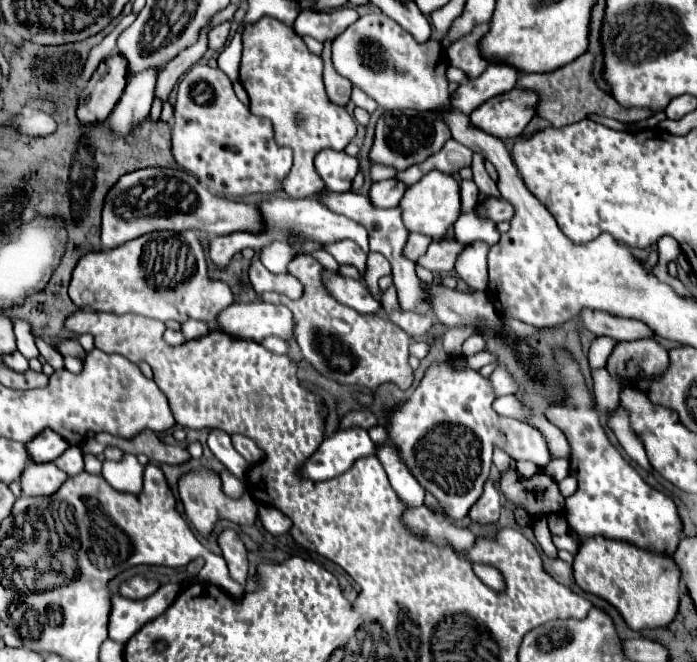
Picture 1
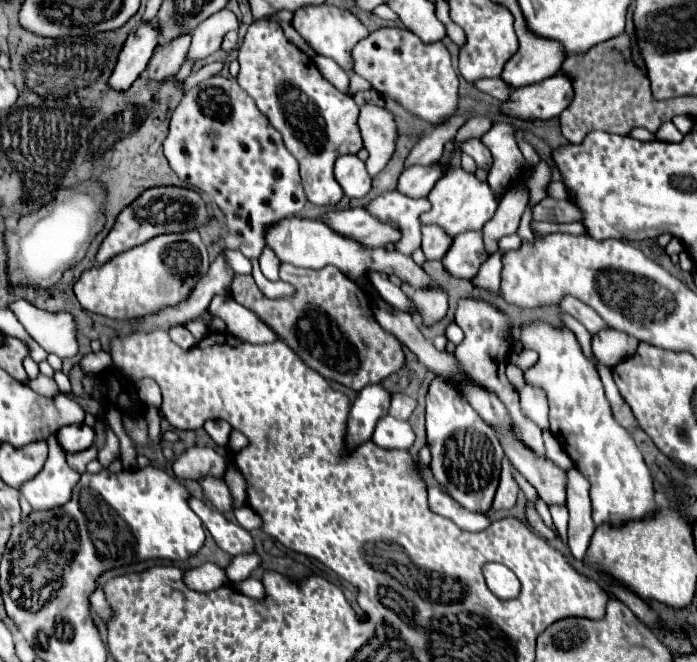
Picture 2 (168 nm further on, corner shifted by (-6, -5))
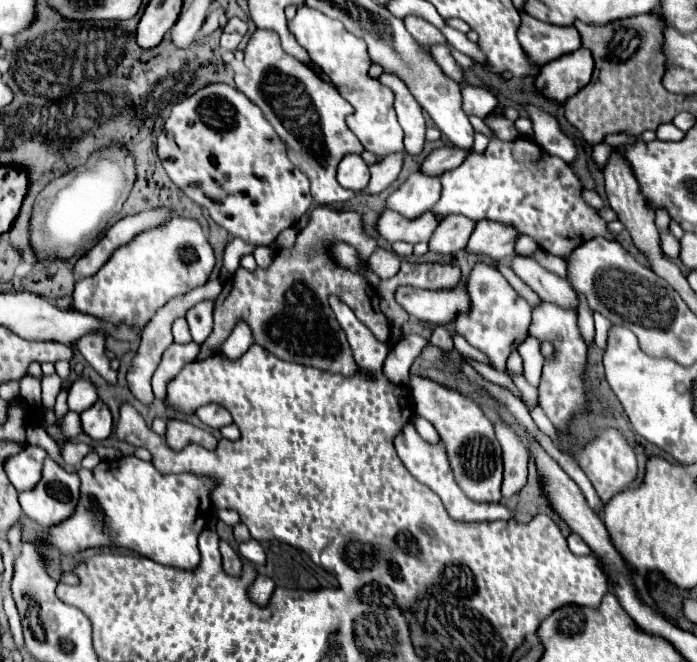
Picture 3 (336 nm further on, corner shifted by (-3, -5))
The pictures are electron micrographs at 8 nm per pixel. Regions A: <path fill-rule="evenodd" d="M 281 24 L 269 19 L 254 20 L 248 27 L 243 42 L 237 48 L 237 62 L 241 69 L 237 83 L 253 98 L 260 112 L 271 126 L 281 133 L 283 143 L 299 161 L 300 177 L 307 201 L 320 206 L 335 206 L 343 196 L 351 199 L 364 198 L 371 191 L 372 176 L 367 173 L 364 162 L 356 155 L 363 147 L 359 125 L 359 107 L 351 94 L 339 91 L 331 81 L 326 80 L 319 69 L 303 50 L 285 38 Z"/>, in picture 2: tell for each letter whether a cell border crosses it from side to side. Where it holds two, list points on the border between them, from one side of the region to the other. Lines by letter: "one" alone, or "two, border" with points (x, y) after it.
A: two, border (355, 155), (341, 154), (333, 163), (334, 179), (344, 195)

